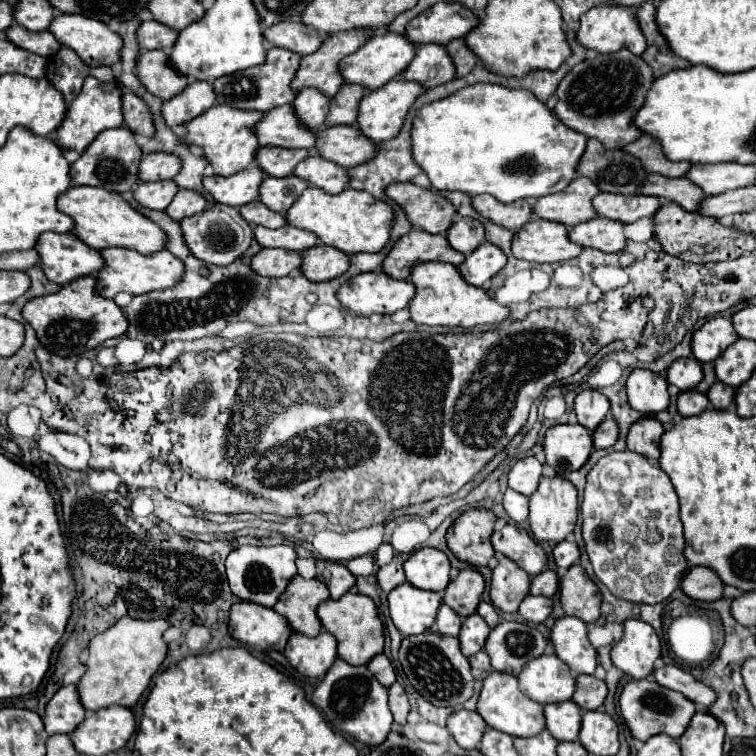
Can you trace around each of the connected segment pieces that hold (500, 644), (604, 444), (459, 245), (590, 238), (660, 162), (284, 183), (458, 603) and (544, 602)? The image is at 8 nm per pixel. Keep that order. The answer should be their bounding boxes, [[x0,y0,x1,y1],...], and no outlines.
[[485,621,547,675],[593,417,619,449],[447,217,485,253],[569,217,627,253],[623,135,691,177],[259,175,307,213],[445,567,485,617],[519,595,553,623]]

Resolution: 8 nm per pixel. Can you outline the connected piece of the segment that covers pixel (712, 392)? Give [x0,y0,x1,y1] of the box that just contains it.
[707,381,735,409]

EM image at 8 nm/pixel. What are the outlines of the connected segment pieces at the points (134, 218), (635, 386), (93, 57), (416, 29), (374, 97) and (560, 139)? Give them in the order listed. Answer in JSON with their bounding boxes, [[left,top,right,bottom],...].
[[57,187,167,255],[627,369,669,415],[49,15,123,67],[405,3,479,45],[357,79,425,143],[411,83,587,203]]

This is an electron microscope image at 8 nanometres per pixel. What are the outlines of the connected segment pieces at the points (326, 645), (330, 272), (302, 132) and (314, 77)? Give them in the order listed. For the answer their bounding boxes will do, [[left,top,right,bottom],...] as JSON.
[[285,631,337,677],[303,245,351,281],[255,105,317,149],[293,29,375,97]]

